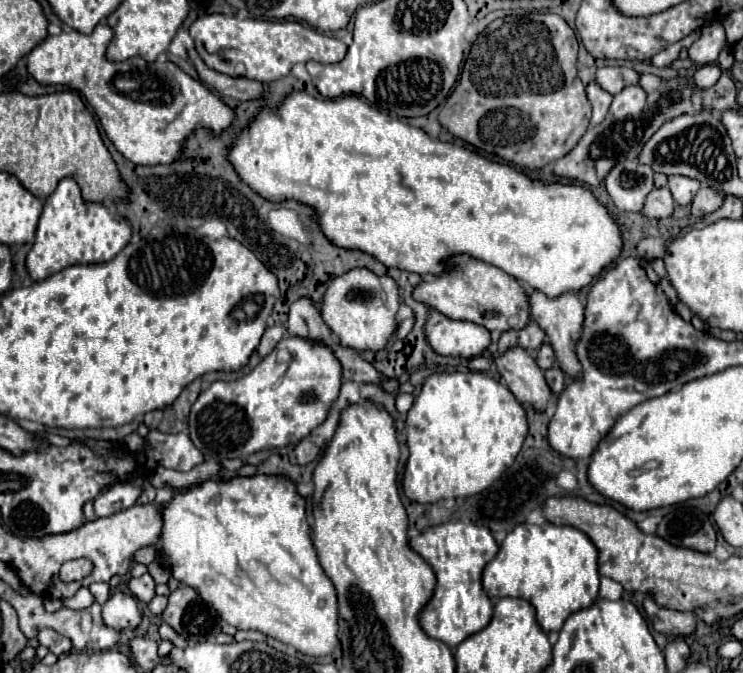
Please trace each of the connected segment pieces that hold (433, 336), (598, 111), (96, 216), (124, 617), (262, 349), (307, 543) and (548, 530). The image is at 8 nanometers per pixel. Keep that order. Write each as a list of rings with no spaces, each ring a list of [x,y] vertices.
[[[437,310],[429,312],[425,334],[431,348],[441,356],[473,358],[491,346],[491,334],[487,328],[473,322],[449,320]]]
[[[591,82],[585,90],[587,90],[587,98],[589,98],[591,106],[593,106],[591,124],[597,126],[597,124],[601,124],[605,120],[605,116],[609,112],[609,106],[613,102],[613,96],[609,92],[605,92],[601,86],[597,86],[595,82]]]
[[[73,176],[59,182],[55,192],[45,200],[37,226],[37,238],[27,254],[27,272],[37,280],[47,280],[53,272],[69,264],[91,264],[111,260],[131,240],[131,226],[121,214],[113,214],[101,202],[85,202]]]
[[[113,592],[111,598],[103,604],[103,624],[115,630],[137,628],[141,622],[141,614],[137,610],[137,602],[131,594]]]
[[[273,324],[273,326],[269,326],[269,328],[265,330],[265,334],[263,334],[263,338],[261,338],[259,348],[257,348],[259,356],[265,358],[265,356],[277,346],[277,342],[281,340],[281,336],[285,336],[285,326],[283,326],[283,324]]]
[[[255,474],[255,476],[233,476],[233,478],[209,478],[201,484],[193,484],[185,490],[173,490],[173,498],[161,506],[163,526],[161,526],[161,538],[157,542],[159,558],[163,564],[169,566],[173,578],[195,588],[199,592],[199,596],[207,604],[211,604],[227,624],[231,624],[239,630],[259,630],[265,636],[281,640],[283,644],[289,644],[307,656],[325,656],[339,642],[337,640],[337,594],[335,594],[331,580],[327,578],[327,574],[323,572],[323,568],[317,560],[315,546],[311,542],[311,528],[307,524],[307,514],[305,514],[307,508],[305,506],[307,506],[307,502],[297,492],[297,484],[293,480],[289,480],[287,476],[281,476],[281,474],[279,476]]]
[[[519,524],[515,526],[501,544],[499,554],[485,566],[483,572],[483,588],[489,598],[503,598],[503,596],[517,596],[535,608],[537,622],[543,632],[559,632],[561,624],[579,610],[585,610],[595,604],[599,598],[599,570],[597,570],[599,552],[595,544],[577,528],[569,526],[555,526],[555,524]]]

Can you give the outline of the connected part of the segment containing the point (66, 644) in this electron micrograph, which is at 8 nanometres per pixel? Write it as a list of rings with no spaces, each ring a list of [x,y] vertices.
[[[51,628],[41,630],[39,636],[37,636],[37,640],[41,642],[41,646],[47,646],[55,656],[69,654],[71,648],[73,648],[73,644],[71,644],[71,640],[67,636],[63,636],[63,634],[59,634],[59,632],[51,630]]]

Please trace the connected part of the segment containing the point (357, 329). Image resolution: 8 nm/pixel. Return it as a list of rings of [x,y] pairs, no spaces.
[[[353,268],[329,284],[323,296],[321,316],[325,324],[339,336],[341,346],[353,348],[357,352],[379,352],[387,348],[389,338],[393,332],[397,332],[397,320],[393,320],[393,314],[397,316],[399,306],[399,286],[391,276],[377,276],[367,268]]]

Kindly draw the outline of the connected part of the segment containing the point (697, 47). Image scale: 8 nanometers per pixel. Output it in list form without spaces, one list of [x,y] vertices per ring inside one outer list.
[[[707,22],[701,28],[701,36],[691,44],[689,58],[699,66],[715,64],[717,56],[719,56],[719,50],[725,44],[727,44],[727,40],[725,40],[723,24],[721,22]]]

